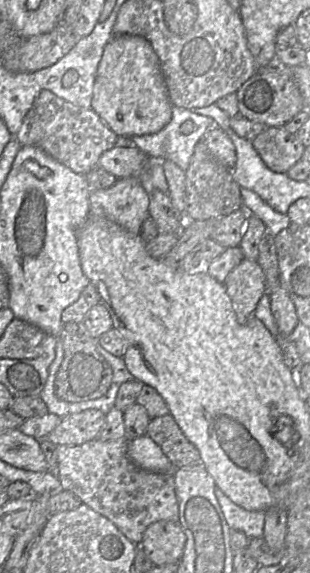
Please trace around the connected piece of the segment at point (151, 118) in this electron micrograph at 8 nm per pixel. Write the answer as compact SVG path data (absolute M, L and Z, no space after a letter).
M132 34L113 36L99 62L91 109L117 136L133 137L162 130L171 120L172 108L159 58L150 42Z

